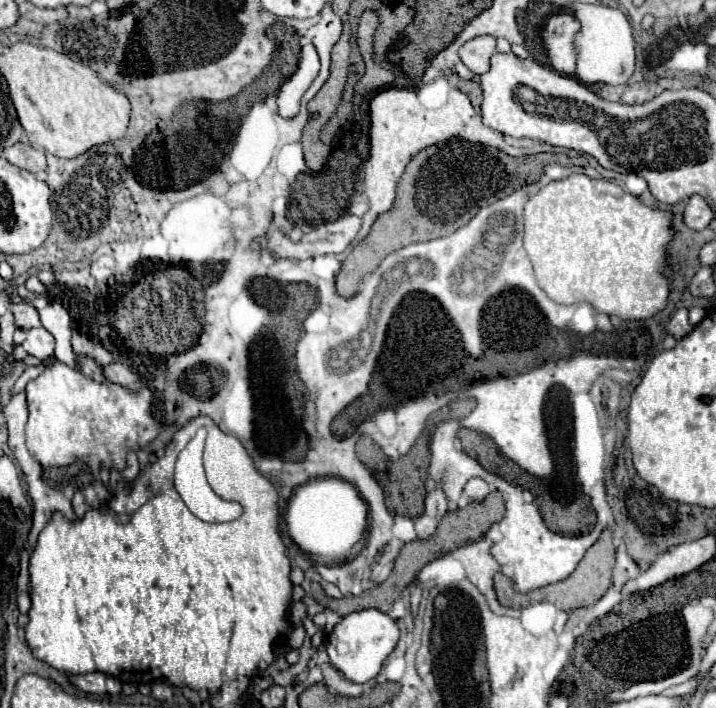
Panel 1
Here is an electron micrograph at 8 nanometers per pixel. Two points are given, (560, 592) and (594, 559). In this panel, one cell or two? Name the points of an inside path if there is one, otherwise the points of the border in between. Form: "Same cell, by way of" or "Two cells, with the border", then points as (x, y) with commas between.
Same cell, by way of (579, 578)

